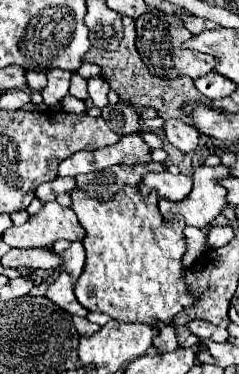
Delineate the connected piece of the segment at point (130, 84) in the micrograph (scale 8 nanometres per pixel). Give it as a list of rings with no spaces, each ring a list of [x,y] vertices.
[[[123,16],[123,40],[117,46],[117,50],[89,50],[89,54],[83,56],[83,62],[97,64],[101,68],[101,78],[107,80],[111,90],[117,92],[117,96],[133,106],[139,108],[155,108],[157,116],[163,120],[171,118],[183,118],[179,114],[179,102],[185,102],[187,98],[201,98],[199,90],[195,90],[193,80],[189,76],[179,76],[179,78],[159,78],[149,74],[147,66],[141,62],[139,52],[135,50],[135,20],[128,16]]]

